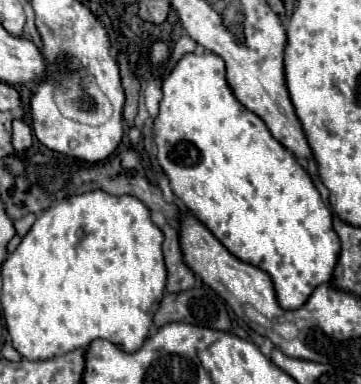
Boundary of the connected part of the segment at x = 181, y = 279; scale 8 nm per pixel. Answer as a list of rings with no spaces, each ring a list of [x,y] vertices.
[[[165,225],[163,233],[165,233],[163,255],[167,265],[167,293],[179,293],[191,289],[195,285],[195,275],[183,259],[183,251],[179,245],[179,231],[173,229],[171,225]]]

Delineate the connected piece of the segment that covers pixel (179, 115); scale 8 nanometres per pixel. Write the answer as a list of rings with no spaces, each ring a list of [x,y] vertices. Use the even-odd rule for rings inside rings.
[[[189,53],[185,55],[177,67],[171,71],[169,77],[165,77],[163,81],[163,101],[161,101],[161,107],[159,107],[159,115],[155,119],[155,143],[157,143],[157,161],[159,165],[163,167],[163,171],[167,173],[169,181],[171,181],[171,189],[175,191],[175,195],[179,199],[183,199],[183,203],[191,209],[191,213],[235,255],[239,257],[241,261],[245,263],[251,263],[263,271],[267,271],[275,283],[275,291],[277,291],[277,301],[283,309],[299,309],[307,299],[309,295],[313,293],[315,287],[329,281],[331,279],[331,273],[335,269],[335,263],[337,263],[337,257],[339,257],[339,249],[341,249],[341,241],[339,241],[339,235],[335,233],[333,229],[333,215],[331,211],[325,207],[325,203],[321,201],[321,195],[319,191],[315,189],[311,177],[305,173],[305,169],[297,163],[295,155],[285,149],[267,129],[265,121],[255,115],[253,111],[249,111],[247,107],[243,107],[239,103],[239,99],[233,95],[229,83],[227,83],[227,71],[225,71],[225,61],[215,55],[215,53],[203,53],[203,55],[195,55],[195,53]]]

